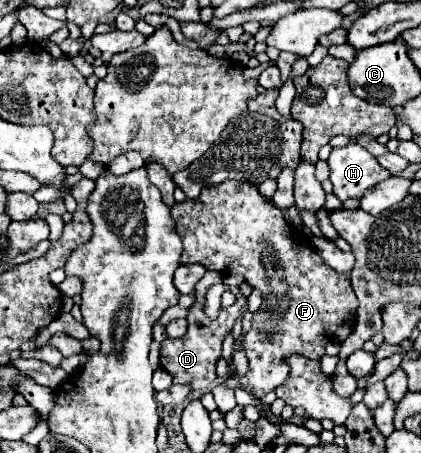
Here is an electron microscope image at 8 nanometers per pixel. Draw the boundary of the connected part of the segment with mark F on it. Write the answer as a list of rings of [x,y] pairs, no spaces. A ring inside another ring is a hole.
[[[224,181],[218,187],[208,187],[196,201],[184,201],[176,203],[172,207],[172,219],[176,221],[176,233],[180,235],[184,243],[184,251],[180,257],[180,263],[200,263],[206,269],[214,269],[220,273],[242,273],[244,279],[256,287],[262,293],[262,309],[254,313],[252,329],[244,335],[244,349],[250,361],[250,369],[246,377],[238,379],[236,373],[232,373],[226,383],[230,387],[242,385],[246,391],[256,393],[258,397],[264,397],[278,385],[282,385],[284,377],[288,375],[288,365],[284,365],[282,357],[288,353],[304,353],[306,357],[320,359],[324,355],[326,343],[334,337],[336,327],[350,315],[356,313],[358,301],[352,293],[350,275],[336,273],[330,265],[324,263],[324,259],[314,253],[314,247],[310,245],[310,239],[304,237],[298,229],[290,227],[282,215],[280,209],[274,209],[272,201],[264,199],[258,193],[258,187],[252,187],[248,183],[238,181]],[[270,281],[274,281],[274,289],[282,287],[282,293],[270,291]]]

